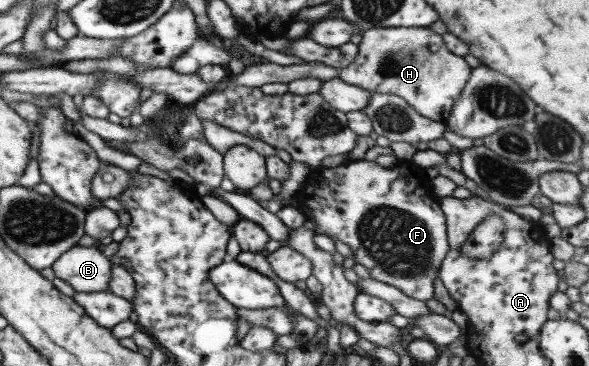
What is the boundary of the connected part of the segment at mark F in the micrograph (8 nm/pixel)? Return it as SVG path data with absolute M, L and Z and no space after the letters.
M355 160L340 167L326 168L326 171L328 185L320 187L320 177L316 177L312 185L304 187L304 191L294 197L298 208L318 225L318 234L329 233L350 246L356 263L363 265L376 281L397 287L417 300L427 301L434 297L434 279L438 277L440 265L450 247L445 215L432 194L432 181L425 176L425 169L412 161L386 168L372 161Z

